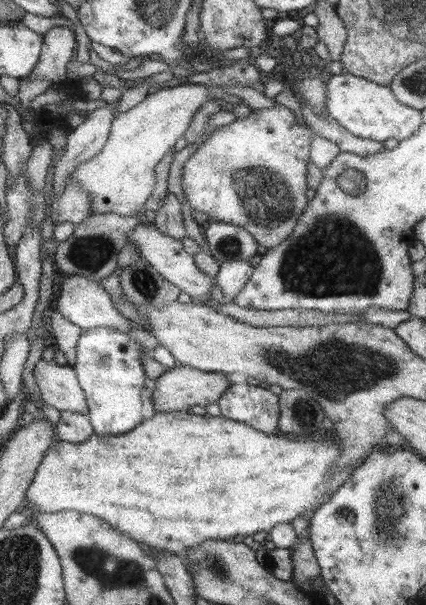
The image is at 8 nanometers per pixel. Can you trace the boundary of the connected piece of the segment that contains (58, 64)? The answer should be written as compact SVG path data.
M62 26L50 28L43 35L38 61L29 77L38 77L38 80L60 85L67 79L64 69L70 57L73 57L75 48L76 40L72 29Z

